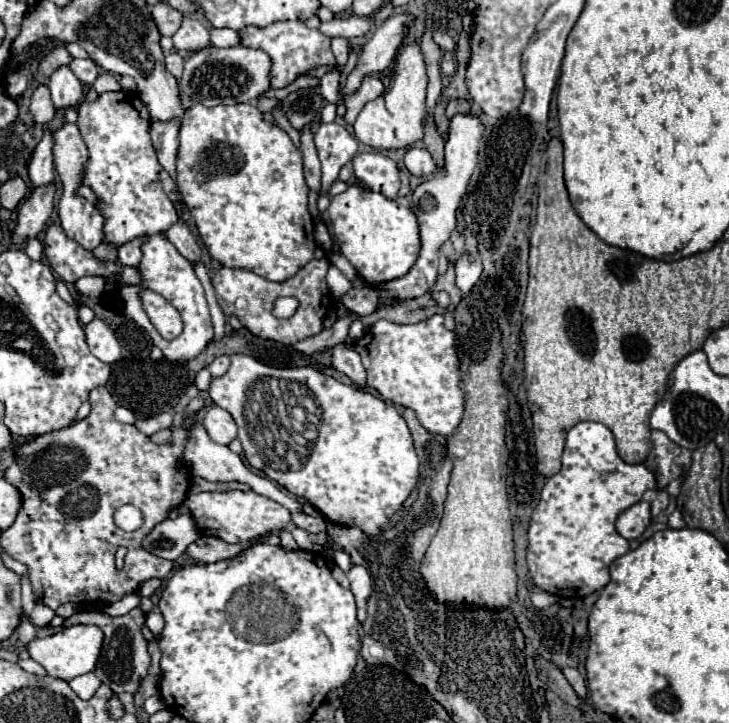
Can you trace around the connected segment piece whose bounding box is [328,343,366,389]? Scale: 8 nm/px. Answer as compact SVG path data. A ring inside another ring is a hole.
M342 343L328 349L332 353L332 367L344 375L348 375L354 381L356 389L366 387L366 371L360 363L360 355L352 349L346 349Z

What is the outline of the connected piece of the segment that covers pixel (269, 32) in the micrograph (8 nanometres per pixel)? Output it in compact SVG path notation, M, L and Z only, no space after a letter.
M276 21L268 27L244 27L240 31L240 45L252 47L252 49L262 49L268 53L272 61L272 71L270 71L270 87L272 89L284 89L292 81L296 81L300 75L306 75L314 67L332 67L336 65L334 53L330 49L330 37L322 35L318 29L308 29L304 21Z

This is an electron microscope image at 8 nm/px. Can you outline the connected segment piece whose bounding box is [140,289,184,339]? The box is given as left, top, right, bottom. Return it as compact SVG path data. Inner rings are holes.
M144 289L140 291L140 301L152 325L164 339L176 339L182 333L182 317L164 297L150 289Z

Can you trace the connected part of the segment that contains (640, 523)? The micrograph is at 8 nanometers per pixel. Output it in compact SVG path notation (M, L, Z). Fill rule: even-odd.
M640 501L618 515L616 531L624 539L636 539L644 533L648 523L650 523L650 505L646 501Z

